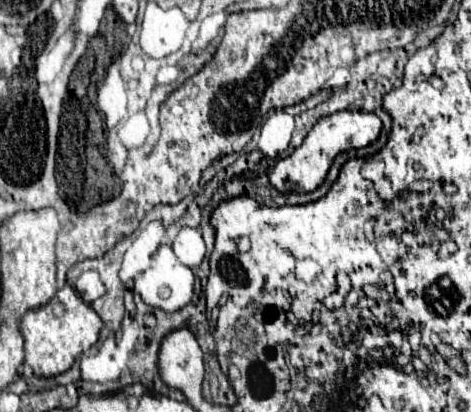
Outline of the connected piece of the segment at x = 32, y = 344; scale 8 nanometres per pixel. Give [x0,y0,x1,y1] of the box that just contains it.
[21,284,103,376]

